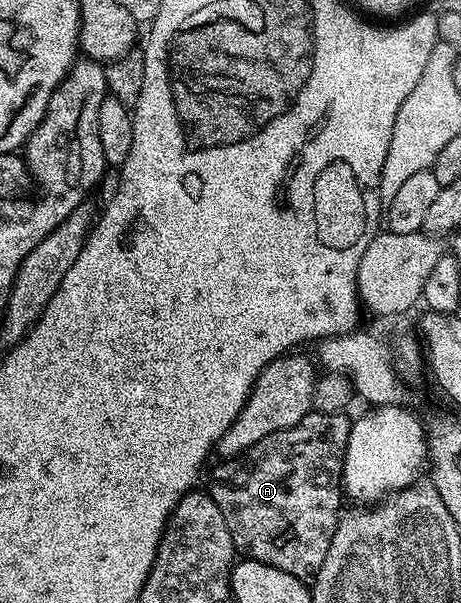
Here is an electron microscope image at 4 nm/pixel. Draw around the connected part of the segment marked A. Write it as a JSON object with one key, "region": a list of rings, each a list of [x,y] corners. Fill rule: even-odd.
{"region":[[[309,412],[303,420],[295,423],[295,427],[287,427],[283,431],[275,431],[267,435],[267,439],[259,439],[247,451],[243,451],[237,457],[230,457],[224,463],[213,469],[213,478],[209,481],[207,492],[209,497],[223,511],[223,519],[227,519],[227,531],[231,531],[233,548],[242,558],[250,561],[258,561],[271,567],[279,567],[279,571],[287,571],[287,575],[295,575],[300,581],[312,582],[317,576],[319,567],[323,567],[323,559],[327,559],[327,547],[331,547],[331,539],[335,535],[339,524],[339,514],[342,512],[343,502],[343,474],[345,471],[345,452],[347,451],[347,439],[349,438],[350,418],[345,413],[319,413]]]}

